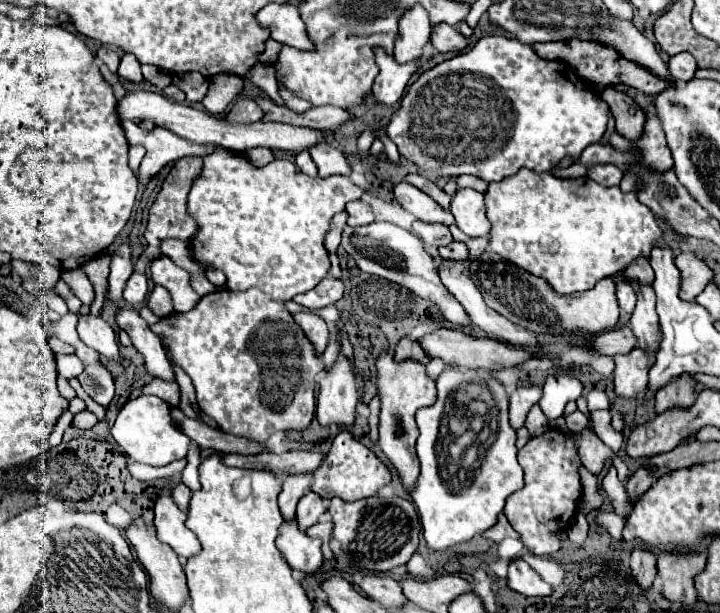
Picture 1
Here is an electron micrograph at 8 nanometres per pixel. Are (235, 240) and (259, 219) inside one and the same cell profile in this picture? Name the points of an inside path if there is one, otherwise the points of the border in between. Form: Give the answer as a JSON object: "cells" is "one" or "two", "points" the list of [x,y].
{"cells":"one","points":[[232,227]]}

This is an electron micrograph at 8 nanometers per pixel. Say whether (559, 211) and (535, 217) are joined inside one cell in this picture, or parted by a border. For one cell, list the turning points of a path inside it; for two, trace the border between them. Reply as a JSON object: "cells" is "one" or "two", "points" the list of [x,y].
{"cells":"one","points":[[548,222]]}

